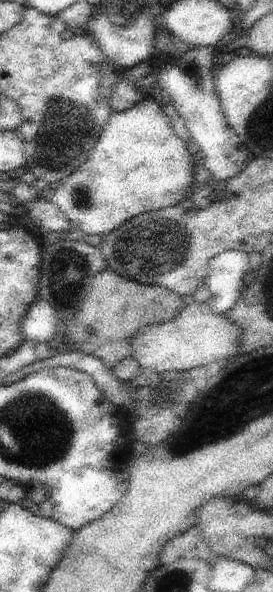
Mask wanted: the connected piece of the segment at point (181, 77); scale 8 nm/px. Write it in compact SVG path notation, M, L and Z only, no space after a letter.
M191 47L177 62L166 64L156 76L157 85L168 92L174 100L174 106L185 120L191 138L198 144L200 162L213 174L215 180L230 180L249 163L252 154L244 150L238 135L230 128L223 113L217 93L215 75L212 70L212 52L215 48Z

